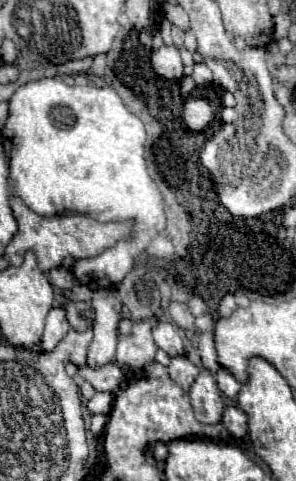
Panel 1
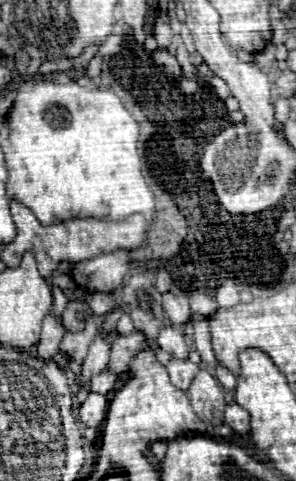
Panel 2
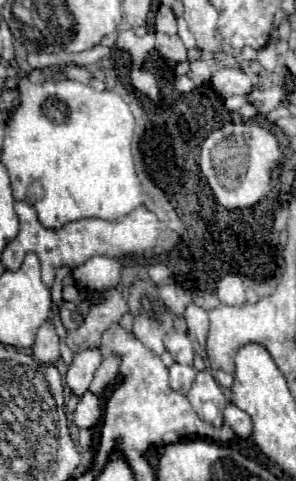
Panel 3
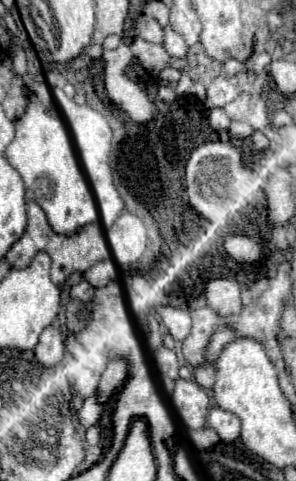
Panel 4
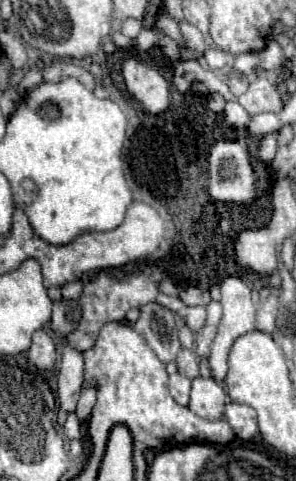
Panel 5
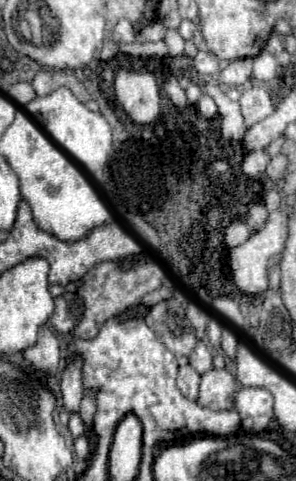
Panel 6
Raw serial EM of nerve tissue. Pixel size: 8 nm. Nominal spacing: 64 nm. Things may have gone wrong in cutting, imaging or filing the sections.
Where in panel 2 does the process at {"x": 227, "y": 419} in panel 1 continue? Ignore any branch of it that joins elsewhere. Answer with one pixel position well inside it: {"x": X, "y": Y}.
{"x": 239, "y": 420}

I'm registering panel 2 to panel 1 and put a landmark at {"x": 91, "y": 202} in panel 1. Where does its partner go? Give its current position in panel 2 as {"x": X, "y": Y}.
{"x": 90, "y": 204}

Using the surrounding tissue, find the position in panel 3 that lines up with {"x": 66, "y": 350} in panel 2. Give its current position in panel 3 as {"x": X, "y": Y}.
{"x": 65, "y": 349}

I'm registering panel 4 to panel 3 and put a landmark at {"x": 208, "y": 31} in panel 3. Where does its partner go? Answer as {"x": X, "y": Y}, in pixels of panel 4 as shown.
{"x": 195, "y": 39}

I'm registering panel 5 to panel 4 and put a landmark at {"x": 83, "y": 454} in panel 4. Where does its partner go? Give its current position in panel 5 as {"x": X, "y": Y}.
{"x": 71, "y": 461}

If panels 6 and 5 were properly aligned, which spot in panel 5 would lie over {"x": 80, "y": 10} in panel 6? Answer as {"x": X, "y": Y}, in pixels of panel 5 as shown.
{"x": 87, "y": 2}

